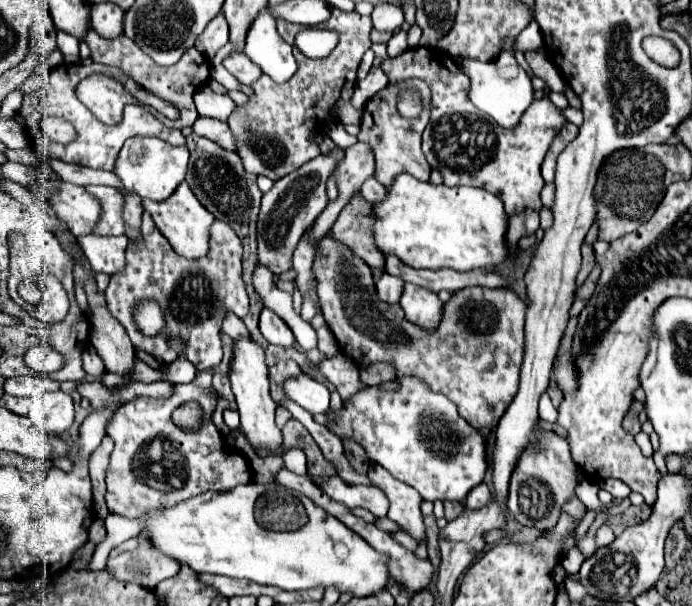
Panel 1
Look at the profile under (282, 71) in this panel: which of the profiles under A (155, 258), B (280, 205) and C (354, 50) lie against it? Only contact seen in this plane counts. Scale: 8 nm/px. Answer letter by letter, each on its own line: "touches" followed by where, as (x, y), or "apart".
A: apart
B: apart
C: touches (291, 76)

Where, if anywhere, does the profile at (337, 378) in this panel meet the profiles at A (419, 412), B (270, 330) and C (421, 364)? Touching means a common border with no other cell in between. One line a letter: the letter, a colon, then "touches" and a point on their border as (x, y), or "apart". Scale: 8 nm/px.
A: touches (354, 393)
B: apart
C: touches (349, 357)

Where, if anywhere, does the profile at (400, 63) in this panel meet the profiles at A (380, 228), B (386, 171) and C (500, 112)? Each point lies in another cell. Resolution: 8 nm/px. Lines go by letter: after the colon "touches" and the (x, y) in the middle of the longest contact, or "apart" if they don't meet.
A: touches (483, 189)
B: touches (428, 121)
C: touches (485, 112)

